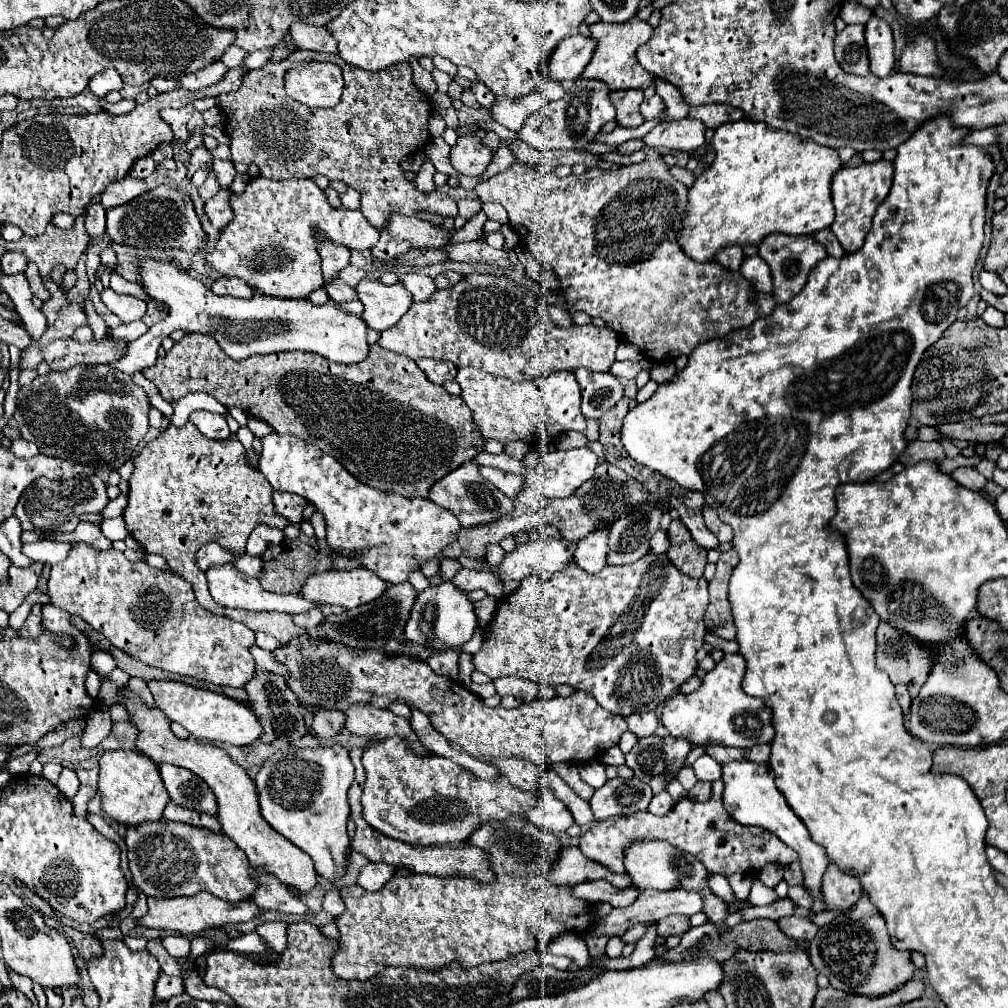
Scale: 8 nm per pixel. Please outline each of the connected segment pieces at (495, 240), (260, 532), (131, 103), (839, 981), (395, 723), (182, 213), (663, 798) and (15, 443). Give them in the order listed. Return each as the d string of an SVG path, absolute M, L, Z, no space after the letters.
M495 231L495 233L483 233L481 241L485 241L487 245L495 247L495 249L505 249L505 237L501 231Z
M257 525L249 535L247 553L259 557L267 547L279 545L279 543L283 543L283 539L285 537L283 537L281 529L275 529L275 527L269 527L269 525Z
M101 99L101 105L103 105L103 109L111 111L111 113L129 113L137 103L135 103L135 99L121 99L119 103L109 105L109 103L105 103L105 99Z
M867 893L861 895L855 907L839 915L833 923L819 929L817 937L809 941L809 959L817 973L829 977L835 989L855 995L885 995L913 977L915 965L909 951L899 951L891 945L883 915L871 905Z
M353 705L351 709L345 711L345 727L363 737L377 737L377 739L387 739L393 735L403 735L411 741L411 747L419 753L425 755L429 753L419 741L417 735L413 733L409 719L399 717L391 713L389 709L375 709L375 705Z
M159 185L139 197L135 201L129 201L127 205L115 207L107 211L107 235L111 243L129 245L135 249L177 249L193 255L203 255L207 235L201 227L201 221L195 213L193 201L189 195L181 193L179 189L173 189L169 185Z
M663 791L663 793L653 797L653 801L649 805L649 813L653 813L653 815L667 815L671 811L671 807L673 807L673 799L669 797L667 791Z
M11 439L11 445L9 445L9 451L19 457L19 459L29 459L29 457L35 457L39 453L37 445L35 443L29 443L25 439Z

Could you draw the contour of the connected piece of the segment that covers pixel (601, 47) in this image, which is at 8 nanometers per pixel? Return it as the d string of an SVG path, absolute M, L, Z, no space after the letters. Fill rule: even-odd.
M635 15L635 17L631 17L631 21L625 21L625 23L599 21L599 23L589 25L589 29L591 29L591 37L597 39L597 49L593 53L593 59L581 73L581 77L601 79L611 87L611 91L641 89L643 83L647 83L651 79L651 73L647 73L641 65L637 65L637 57L635 57L637 47L641 47L643 43L647 43L653 37L653 27L647 21L643 21Z

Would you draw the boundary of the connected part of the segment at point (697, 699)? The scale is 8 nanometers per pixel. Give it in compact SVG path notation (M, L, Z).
M739 653L725 655L711 673L705 675L703 685L691 693L677 693L665 701L661 711L661 723L671 737L685 739L693 745L727 745L751 749L757 743L771 743L773 727L771 713L761 699L743 693L741 679L745 675L745 659Z

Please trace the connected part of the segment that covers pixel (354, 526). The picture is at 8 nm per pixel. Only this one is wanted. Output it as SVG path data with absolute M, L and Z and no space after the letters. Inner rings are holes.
M271 433L263 437L259 471L275 491L301 495L325 515L327 543L333 549L345 555L359 553L357 561L363 567L393 585L407 581L407 575L421 561L435 557L445 545L455 541L455 531L461 527L451 511L429 499L399 497L363 485L335 457L293 435Z

